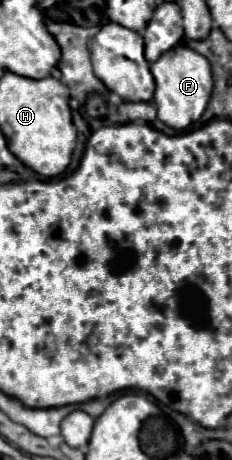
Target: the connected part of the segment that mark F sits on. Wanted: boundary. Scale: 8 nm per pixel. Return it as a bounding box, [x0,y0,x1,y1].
[151,44,213,130]

